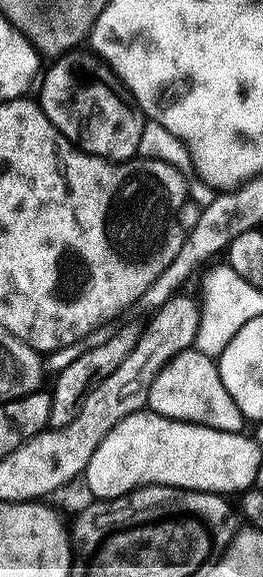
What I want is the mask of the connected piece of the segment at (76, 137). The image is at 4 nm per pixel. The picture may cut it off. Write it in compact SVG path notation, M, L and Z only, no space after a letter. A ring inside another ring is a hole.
M73 50L49 63L52 65L49 66L48 73L46 73L47 68L43 73L44 81L42 81L43 76L39 81L39 84L41 83L40 96L38 95L40 108L66 139L88 155L117 162L133 159L138 153L138 142L142 142L142 130L146 117L135 103L130 102L123 91L116 92L118 84L112 69L105 66L99 56L85 52Z

